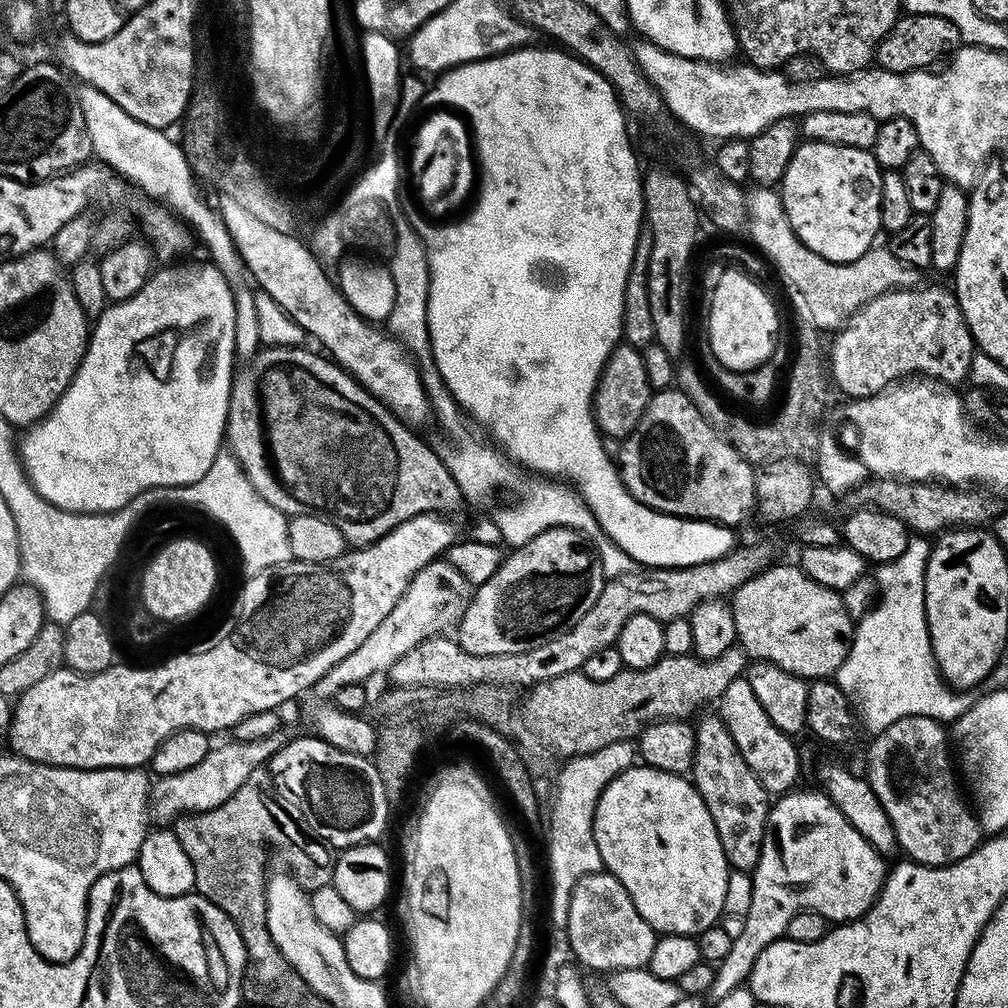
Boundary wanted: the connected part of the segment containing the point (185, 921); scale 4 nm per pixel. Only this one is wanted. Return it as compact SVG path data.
M139 867L123 868L117 872L106 874L94 886L94 890L88 899L88 939L84 941L84 951L76 957L79 964L98 964L96 970L98 974L102 974L102 982L106 982L108 986L102 988L148 988L144 984L130 984L130 982L144 982L140 976L140 980L130 980L130 976L120 974L126 972L126 968L118 968L126 966L128 958L126 956L118 956L112 954L114 948L118 946L118 940L124 940L128 932L134 932L136 926L142 926L144 930L148 930L148 934L152 936L152 928L156 932L154 942L162 948L162 952L168 956L168 962L172 964L198 964L202 968L208 968L210 960L206 960L206 948L216 948L218 944L211 940L212 936L218 936L220 932L220 940L222 940L222 914L224 911L216 904L212 904L203 895L193 894L191 896L183 896L182 898L162 898L158 894L154 894L154 890L150 890L150 886L146 882L146 878L141 874Z

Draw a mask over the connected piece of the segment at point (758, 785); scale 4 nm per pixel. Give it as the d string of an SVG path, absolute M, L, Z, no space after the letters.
M719 715L706 717L701 724L695 725L695 730L695 786L710 810L710 818L714 818L714 826L718 826L729 865L737 873L755 873L762 858L764 840L768 837L768 818L773 810L768 791L762 782L758 782L754 770L750 770L746 758L742 758L730 730Z

